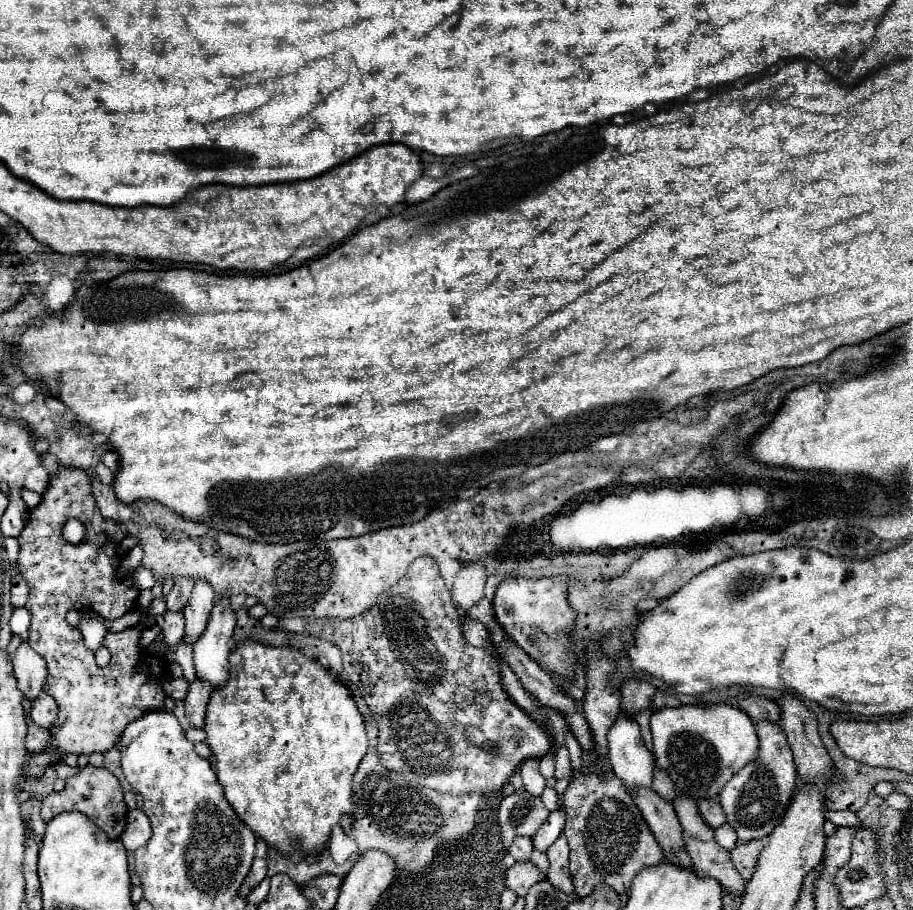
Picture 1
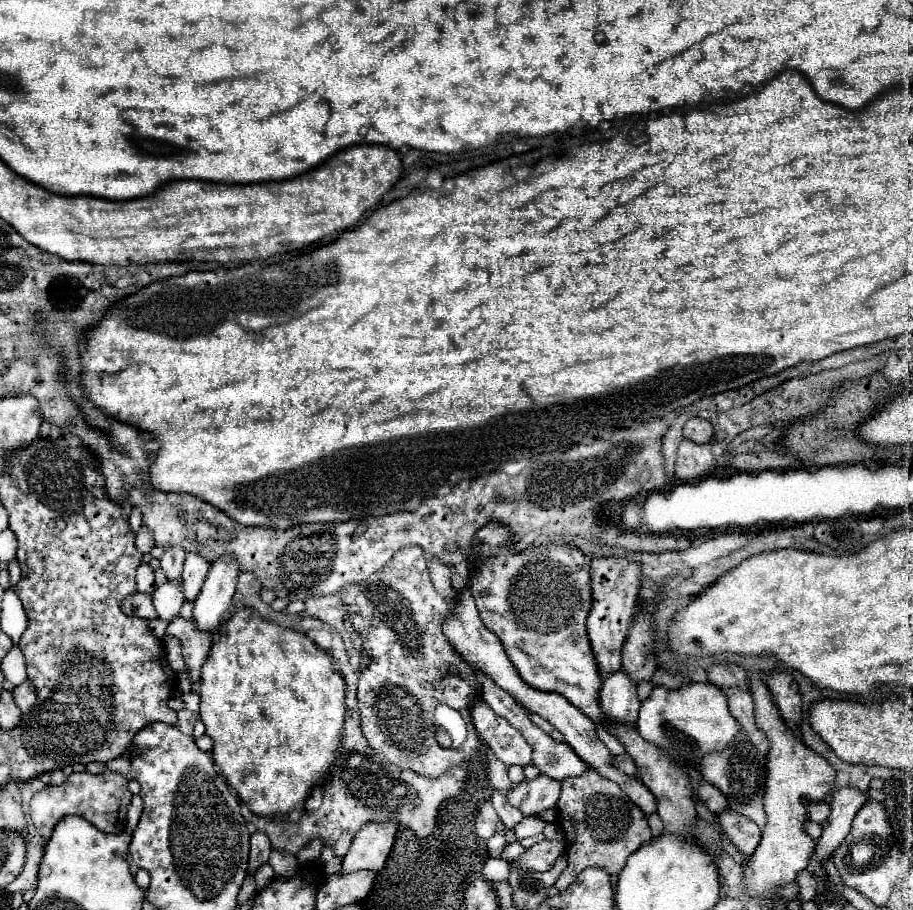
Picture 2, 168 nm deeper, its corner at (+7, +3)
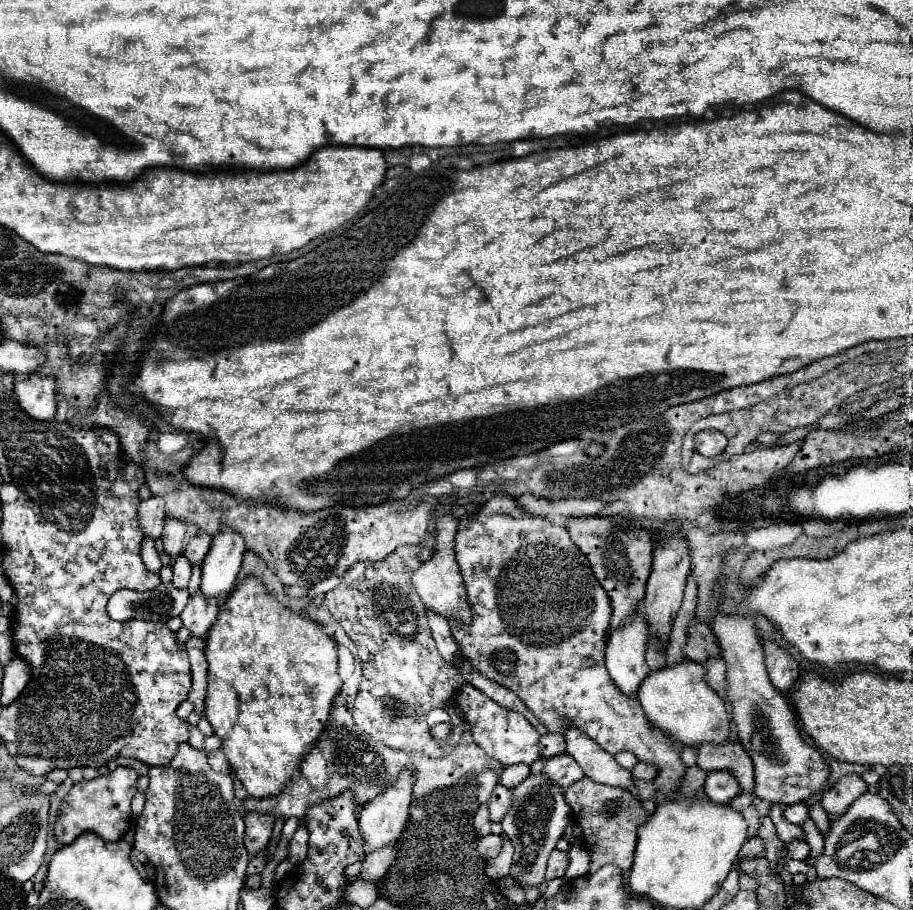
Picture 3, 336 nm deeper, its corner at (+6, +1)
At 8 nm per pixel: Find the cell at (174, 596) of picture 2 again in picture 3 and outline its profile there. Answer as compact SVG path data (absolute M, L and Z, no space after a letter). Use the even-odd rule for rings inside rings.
M184 556L176 558L172 570L174 570L172 584L176 588L186 588L188 586L188 580L190 580L190 572L192 572L192 566L188 566L188 558L184 558Z

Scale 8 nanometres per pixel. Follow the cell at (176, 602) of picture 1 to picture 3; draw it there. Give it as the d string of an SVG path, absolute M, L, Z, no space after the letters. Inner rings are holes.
M166 518L166 522L164 522L164 532L162 532L162 544L164 544L164 550L166 550L170 556L180 556L180 554L182 554L184 532L186 532L184 520Z

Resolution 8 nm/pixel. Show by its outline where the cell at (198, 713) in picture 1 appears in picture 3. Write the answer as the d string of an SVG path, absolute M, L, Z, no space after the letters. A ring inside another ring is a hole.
M200 590L188 598L188 604L184 612L180 614L182 624L190 630L190 636L200 636L206 638L206 632L210 630L212 622L216 620L218 614L218 602L216 598L202 598Z

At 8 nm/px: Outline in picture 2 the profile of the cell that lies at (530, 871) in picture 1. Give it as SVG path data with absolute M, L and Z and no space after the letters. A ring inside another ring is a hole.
M541 840L527 848L523 856L515 860L515 864L523 870L531 872L545 872L553 866L555 858L563 852L563 840Z

